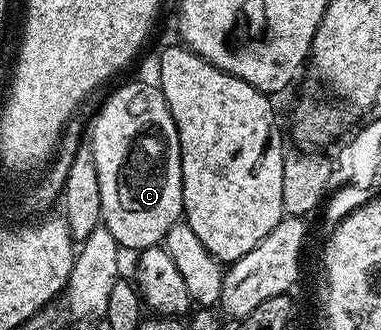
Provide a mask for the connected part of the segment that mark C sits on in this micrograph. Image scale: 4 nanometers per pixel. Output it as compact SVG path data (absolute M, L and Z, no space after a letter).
M130 82L127 86L120 87L99 108L98 115L95 116L94 123L90 126L90 142L88 142L88 148L92 152L92 160L96 164L96 177L100 180L100 204L102 205L101 225L106 226L108 232L112 232L112 236L118 241L119 247L123 251L134 250L133 252L141 252L148 249L149 246L159 245L165 239L168 228L172 228L172 224L180 221L184 214L182 208L182 153L180 152L178 129L172 120L172 112L164 100L161 89L154 84L149 86L146 82Z

